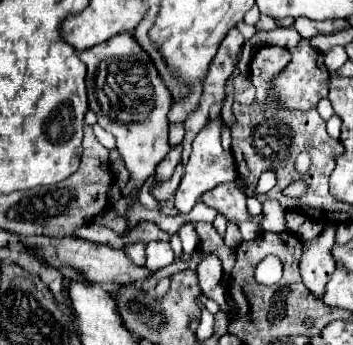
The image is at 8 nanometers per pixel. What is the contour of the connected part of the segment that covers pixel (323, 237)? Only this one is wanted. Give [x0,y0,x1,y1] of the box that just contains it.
[299,225,337,296]

